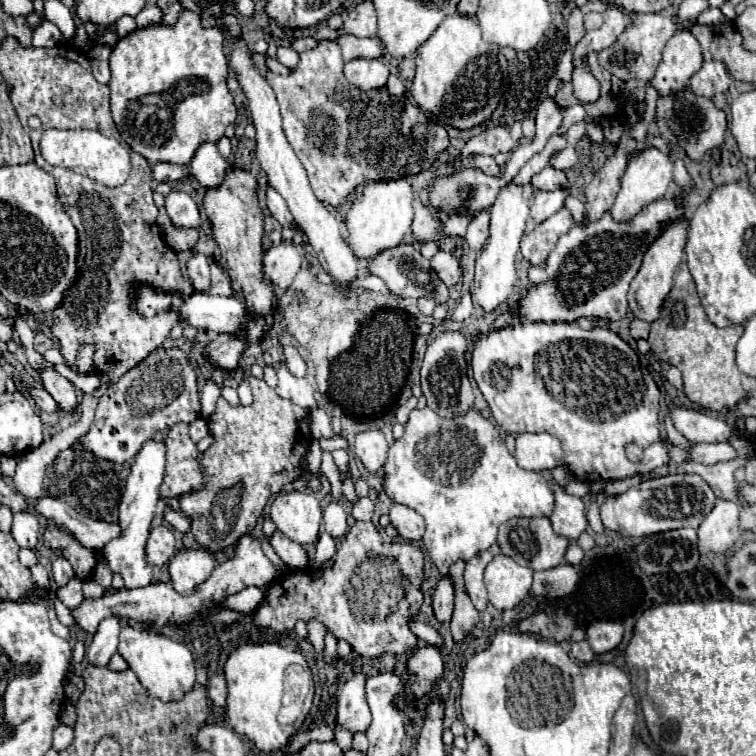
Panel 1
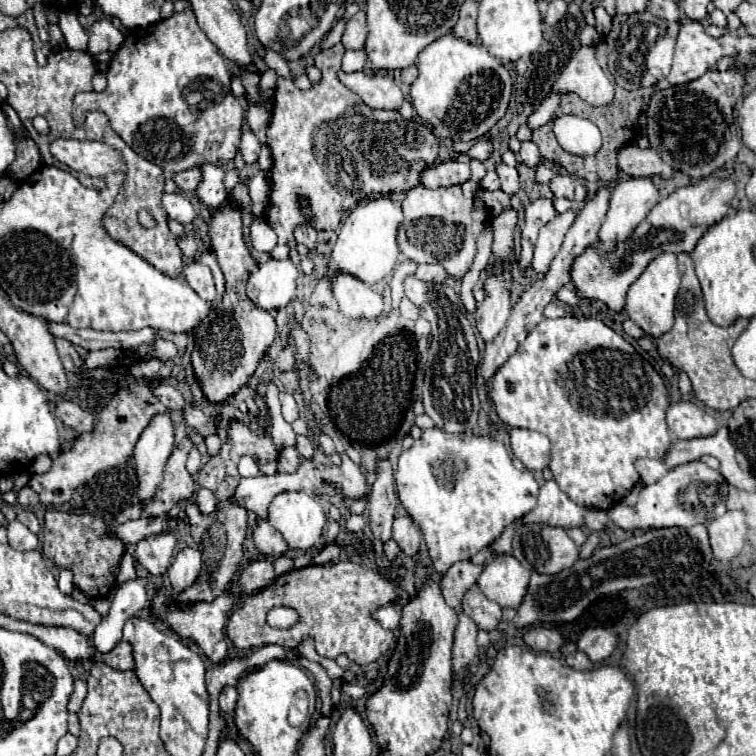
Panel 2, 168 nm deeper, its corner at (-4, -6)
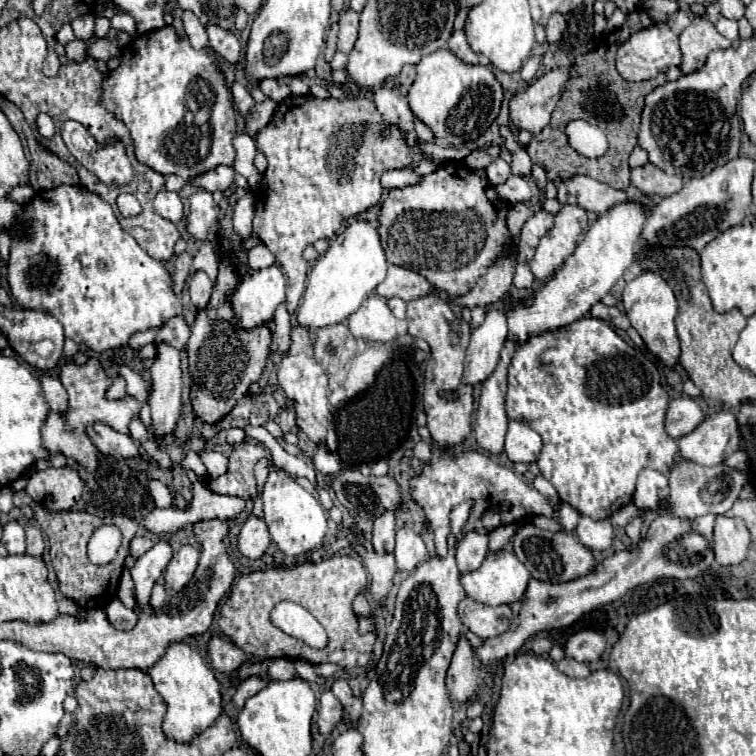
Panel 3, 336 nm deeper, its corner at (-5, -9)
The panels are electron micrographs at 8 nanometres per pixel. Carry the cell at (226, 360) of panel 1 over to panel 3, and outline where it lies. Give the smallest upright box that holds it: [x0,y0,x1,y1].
[187,250,269,424]

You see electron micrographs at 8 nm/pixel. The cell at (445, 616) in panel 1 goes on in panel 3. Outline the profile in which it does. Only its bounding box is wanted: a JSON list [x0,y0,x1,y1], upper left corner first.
[457,532,487,574]

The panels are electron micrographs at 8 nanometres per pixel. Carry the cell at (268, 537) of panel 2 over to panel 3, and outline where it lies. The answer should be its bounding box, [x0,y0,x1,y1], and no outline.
[239,514,271,560]

